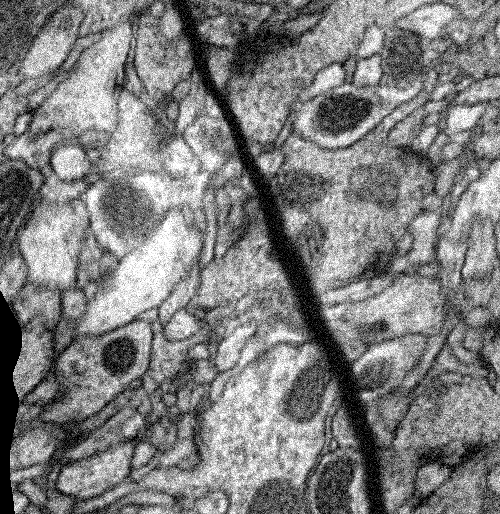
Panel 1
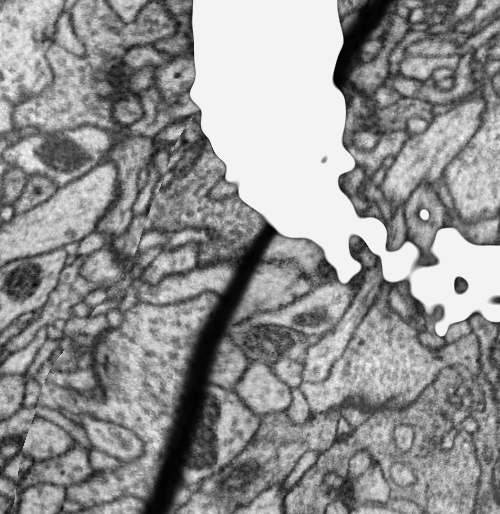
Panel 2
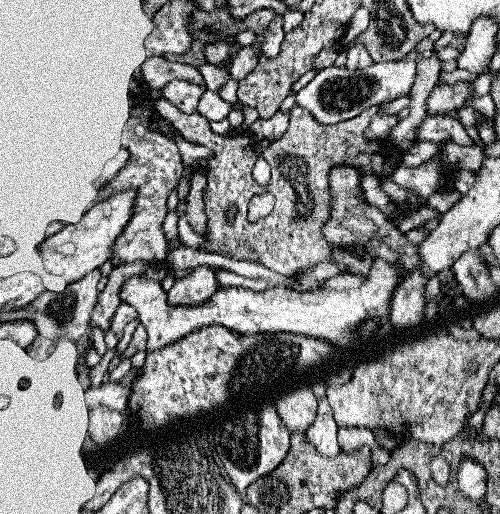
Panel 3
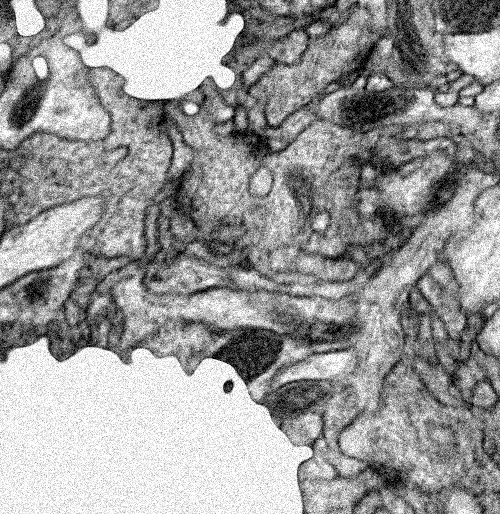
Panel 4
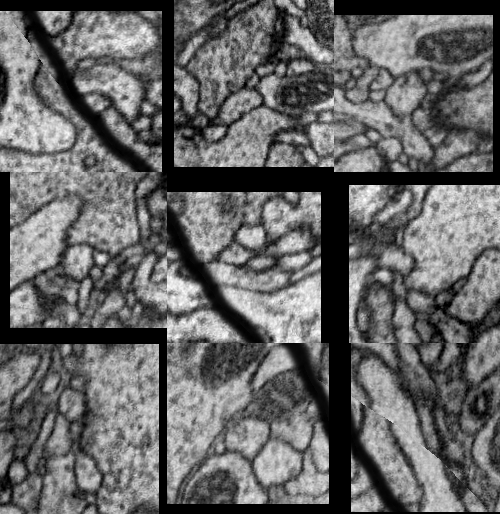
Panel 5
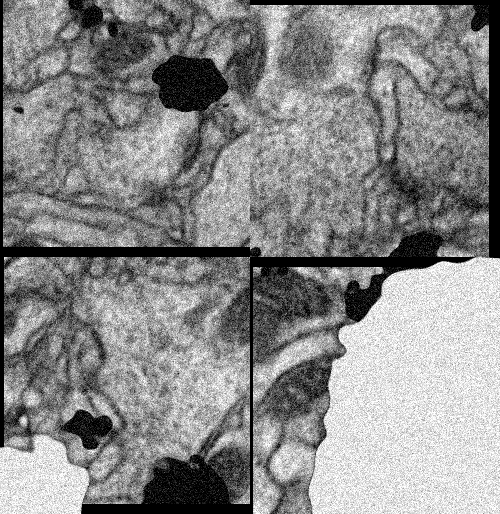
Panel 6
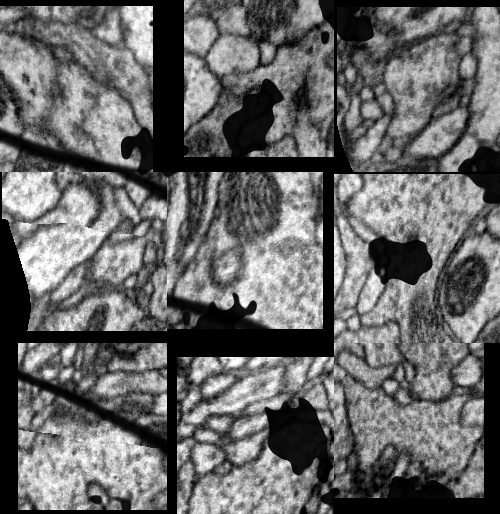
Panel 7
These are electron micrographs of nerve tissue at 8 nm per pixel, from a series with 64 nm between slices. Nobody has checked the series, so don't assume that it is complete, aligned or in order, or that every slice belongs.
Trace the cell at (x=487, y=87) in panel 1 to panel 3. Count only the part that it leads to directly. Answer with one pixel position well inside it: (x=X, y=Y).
(x=444, y=100)

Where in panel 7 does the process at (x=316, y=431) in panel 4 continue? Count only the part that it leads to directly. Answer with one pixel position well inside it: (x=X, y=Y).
(x=237, y=22)

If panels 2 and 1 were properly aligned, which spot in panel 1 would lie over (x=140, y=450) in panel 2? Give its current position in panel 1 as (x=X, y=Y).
(x=226, y=504)

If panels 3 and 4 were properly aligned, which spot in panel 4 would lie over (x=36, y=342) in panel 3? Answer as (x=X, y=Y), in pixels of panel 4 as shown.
(x=8, y=322)

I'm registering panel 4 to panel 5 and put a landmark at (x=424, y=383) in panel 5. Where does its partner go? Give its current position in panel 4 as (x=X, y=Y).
(x=460, y=410)

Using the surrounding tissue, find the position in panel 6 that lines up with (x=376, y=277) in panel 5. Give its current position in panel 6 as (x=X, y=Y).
(x=172, y=235)

